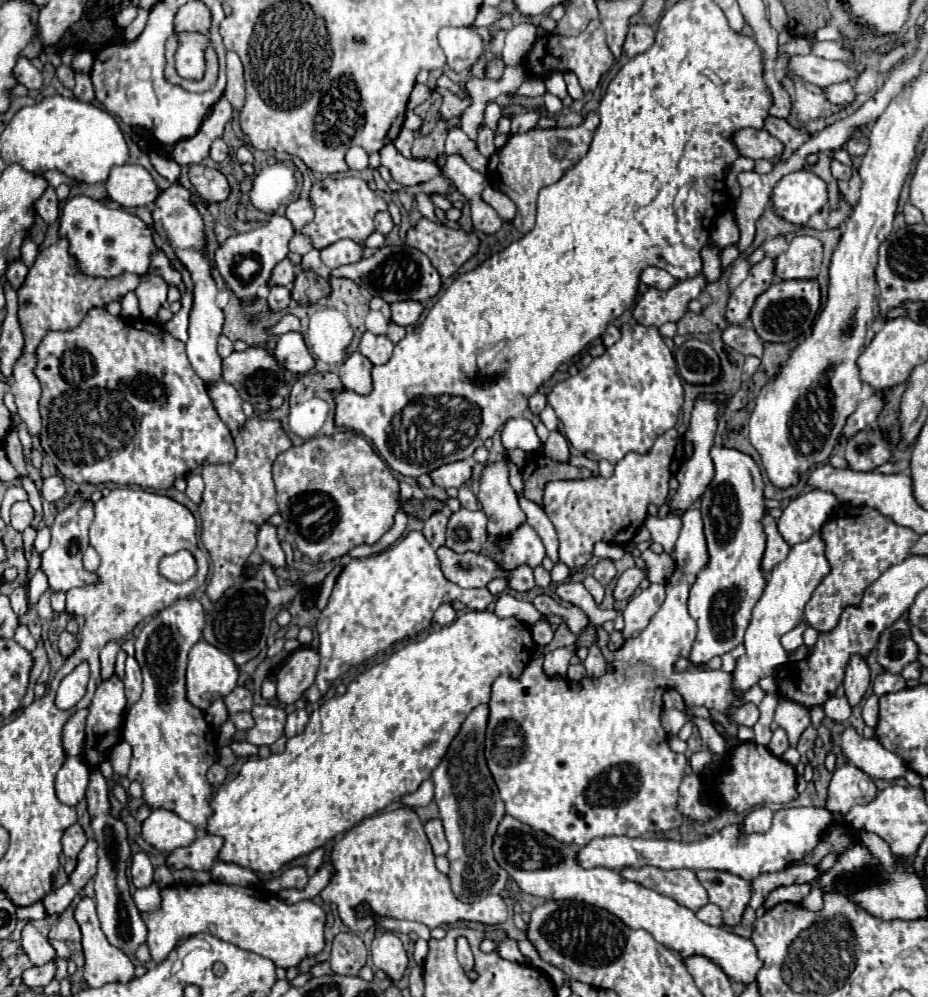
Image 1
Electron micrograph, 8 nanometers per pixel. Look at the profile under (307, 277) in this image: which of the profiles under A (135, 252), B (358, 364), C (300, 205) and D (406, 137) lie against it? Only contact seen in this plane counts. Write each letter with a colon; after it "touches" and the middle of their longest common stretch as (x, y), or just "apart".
A: apart
B: apart
C: apart
D: apart

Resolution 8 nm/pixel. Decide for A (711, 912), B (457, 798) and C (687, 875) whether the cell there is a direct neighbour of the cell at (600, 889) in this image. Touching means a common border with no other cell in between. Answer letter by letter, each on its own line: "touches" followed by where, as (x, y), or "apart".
A: touches (707, 922)
B: touches (493, 852)
C: touches (658, 892)

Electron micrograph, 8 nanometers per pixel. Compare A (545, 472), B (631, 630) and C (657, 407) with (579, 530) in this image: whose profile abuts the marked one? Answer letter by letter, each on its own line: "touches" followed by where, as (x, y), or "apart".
A: touches (560, 479)
B: apart
C: touches (648, 449)

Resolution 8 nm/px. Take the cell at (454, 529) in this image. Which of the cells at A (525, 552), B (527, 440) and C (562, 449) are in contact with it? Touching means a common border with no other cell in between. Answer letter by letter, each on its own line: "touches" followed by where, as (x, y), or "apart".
A: touches (483, 542)
B: apart
C: apart

